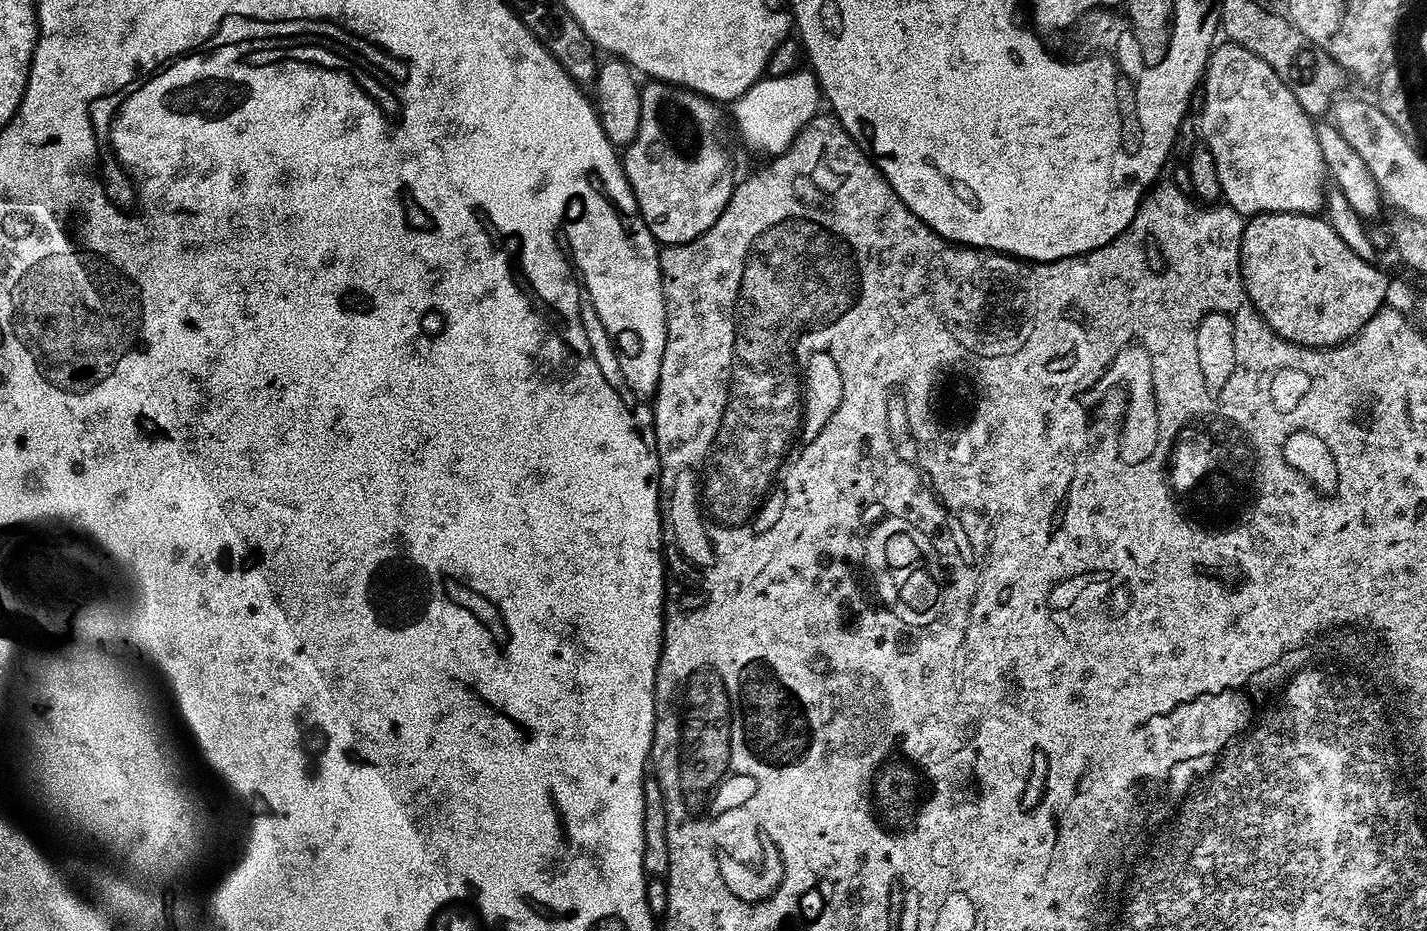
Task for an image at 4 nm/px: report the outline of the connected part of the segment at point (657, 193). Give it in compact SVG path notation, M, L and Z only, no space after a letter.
M652 80L645 83L640 89L640 121L638 122L638 138L634 138L634 142L630 142L628 147L623 149L622 163L624 173L628 179L628 185L632 188L632 193L636 199L638 210L642 214L642 218L646 222L646 226L650 230L650 234L655 238L657 245L671 246L674 244L685 244L694 238L698 238L706 230L710 230L710 226L714 226L714 222L718 222L718 214L722 214L722 210L726 210L726 206L732 197L734 187L734 179L732 180L732 156L728 153L728 148L724 145L724 116L726 120L726 112L724 112L717 101L712 100L709 96L703 96L700 92L694 92L691 88L681 88L679 84L666 84L663 80Z

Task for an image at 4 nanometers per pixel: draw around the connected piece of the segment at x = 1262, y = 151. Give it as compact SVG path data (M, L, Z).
M1231 42L1223 43L1213 47L1202 77L1205 104L1198 115L1198 132L1214 156L1227 207L1245 218L1258 216L1261 212L1319 213L1324 204L1326 171L1313 117L1302 110L1286 82L1282 82L1258 54L1250 54L1250 50Z

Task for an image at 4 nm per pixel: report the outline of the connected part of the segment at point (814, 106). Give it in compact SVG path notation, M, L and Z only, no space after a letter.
M797 70L785 76L765 75L735 100L730 116L736 119L740 134L750 147L773 156L789 149L802 129L821 111L820 104L822 108L822 93L816 76L811 70Z

